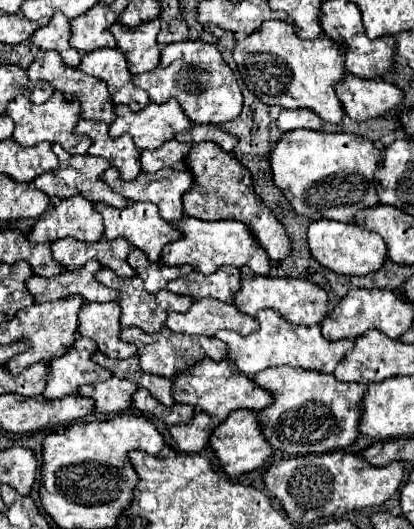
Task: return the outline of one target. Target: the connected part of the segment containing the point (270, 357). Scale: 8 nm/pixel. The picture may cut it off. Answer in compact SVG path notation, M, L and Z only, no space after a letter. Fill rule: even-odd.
M268 308L258 312L256 320L260 322L260 328L248 336L242 336L236 332L226 332L226 330L216 332L216 338L220 338L222 342L228 344L228 358L230 358L232 366L236 370L244 372L246 376L254 376L260 370L266 370L270 366L284 366L284 364L332 374L334 368L340 364L342 356L346 356L346 352L350 348L354 348L354 340L328 342L322 336L320 326L290 324L288 320L282 320L282 316L278 316L278 312L268 310Z

